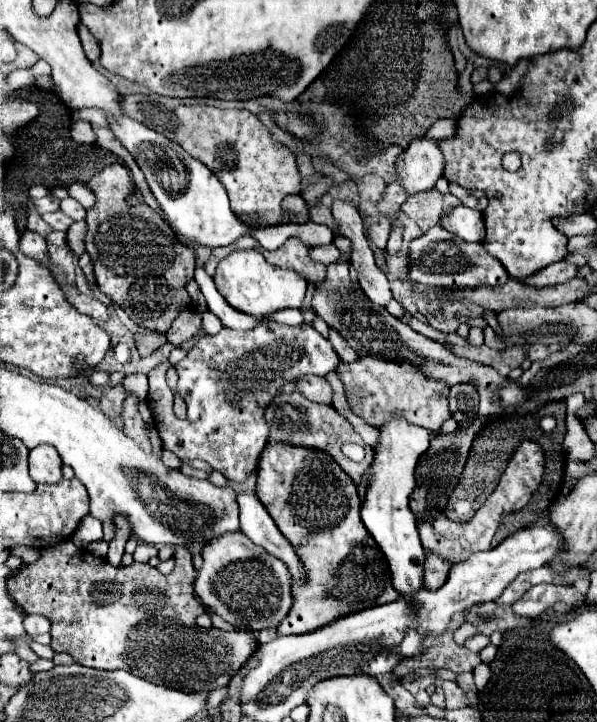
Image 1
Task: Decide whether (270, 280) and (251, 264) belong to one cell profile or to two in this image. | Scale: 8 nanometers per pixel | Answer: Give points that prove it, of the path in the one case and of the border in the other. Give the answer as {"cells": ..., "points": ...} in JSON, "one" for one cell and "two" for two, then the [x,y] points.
{"cells":"one","points":[[263,269]]}

